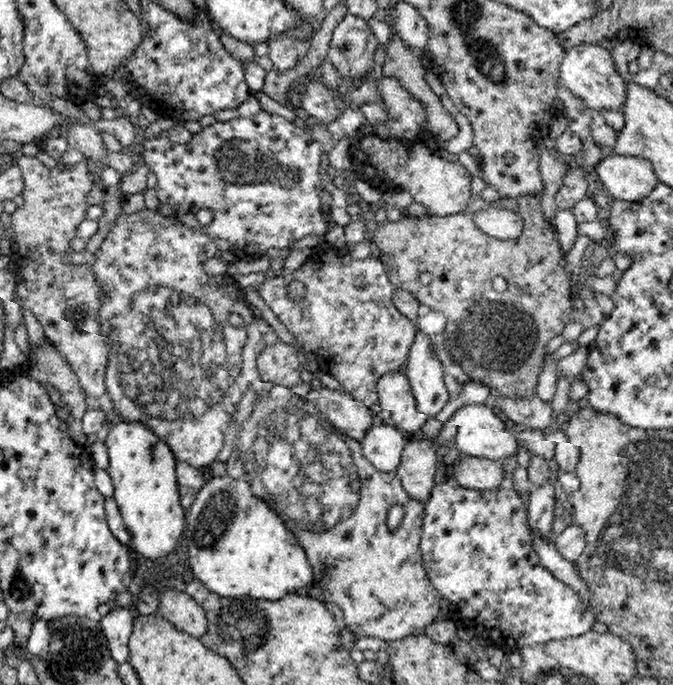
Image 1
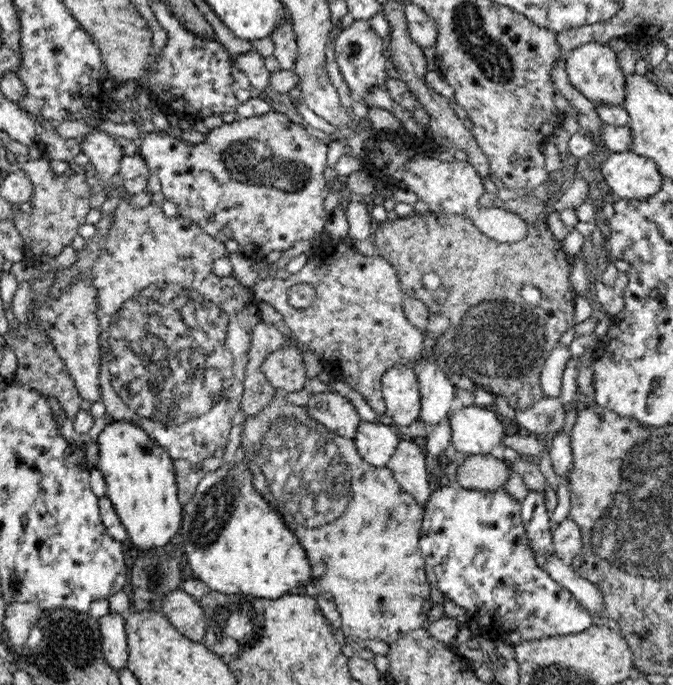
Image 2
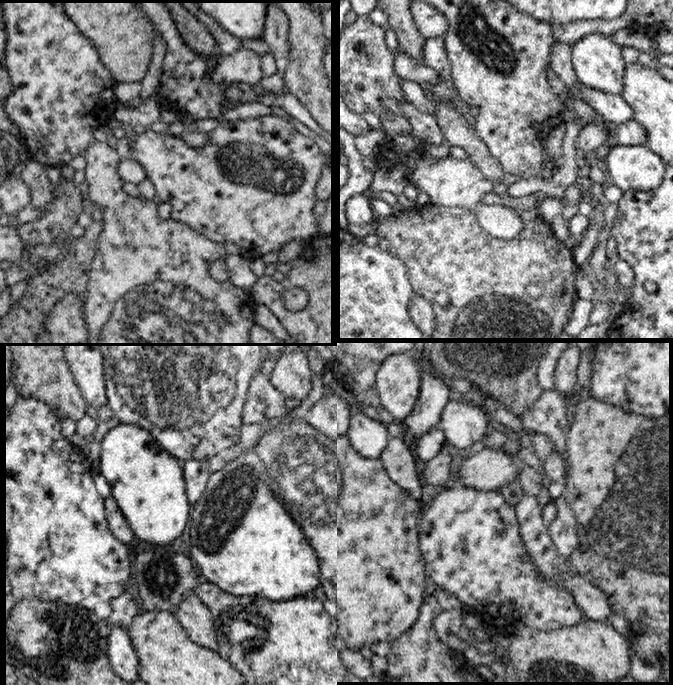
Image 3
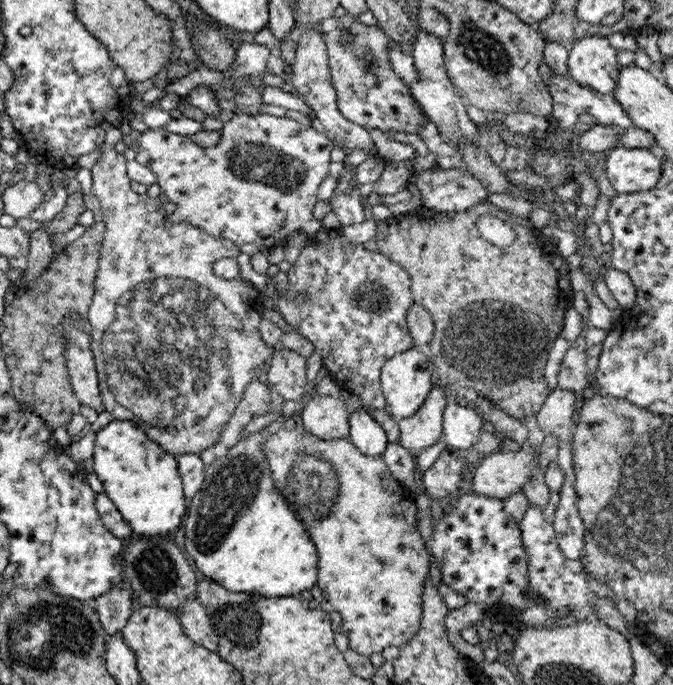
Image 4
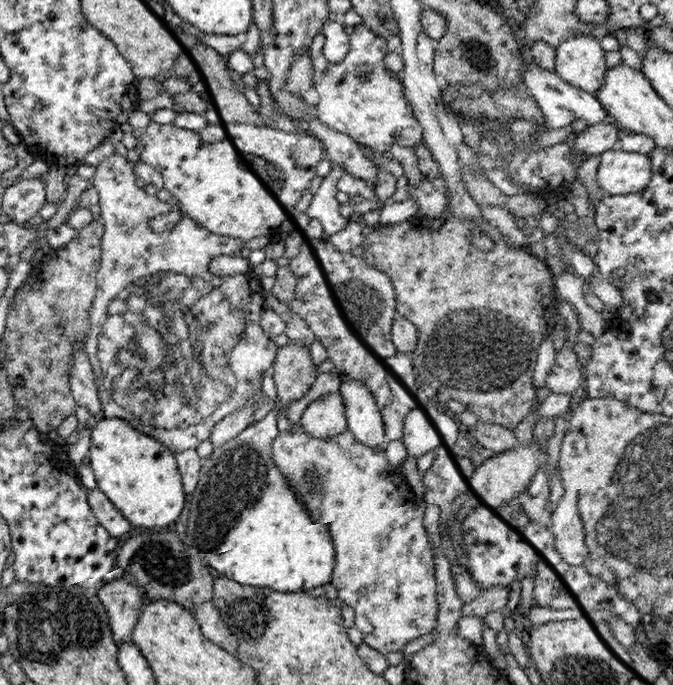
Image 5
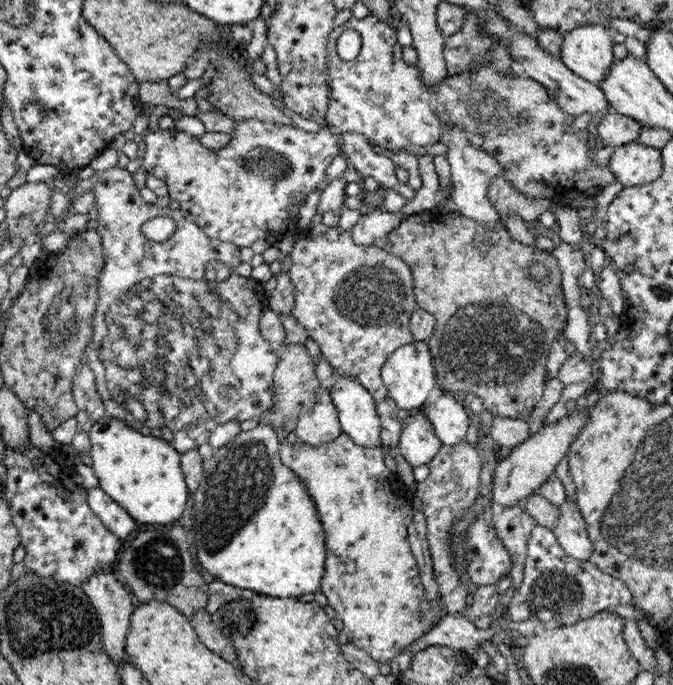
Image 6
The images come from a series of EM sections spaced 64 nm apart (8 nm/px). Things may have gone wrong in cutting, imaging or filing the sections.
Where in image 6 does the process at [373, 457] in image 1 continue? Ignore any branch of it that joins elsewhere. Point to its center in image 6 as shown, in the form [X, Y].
[355, 410]

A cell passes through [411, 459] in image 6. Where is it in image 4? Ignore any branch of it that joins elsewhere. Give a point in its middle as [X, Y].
[420, 432]

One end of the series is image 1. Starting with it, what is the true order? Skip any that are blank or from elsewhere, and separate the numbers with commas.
1, 2, 3, 4, 5, 6

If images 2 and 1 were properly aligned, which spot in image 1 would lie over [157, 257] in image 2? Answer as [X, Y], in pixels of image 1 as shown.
[152, 256]

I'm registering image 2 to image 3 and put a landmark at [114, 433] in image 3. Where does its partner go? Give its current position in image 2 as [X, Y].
[108, 430]

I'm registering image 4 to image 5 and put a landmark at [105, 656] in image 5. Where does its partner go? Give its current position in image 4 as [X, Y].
[96, 659]

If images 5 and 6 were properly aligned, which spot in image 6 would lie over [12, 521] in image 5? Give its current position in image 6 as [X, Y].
[16, 522]

